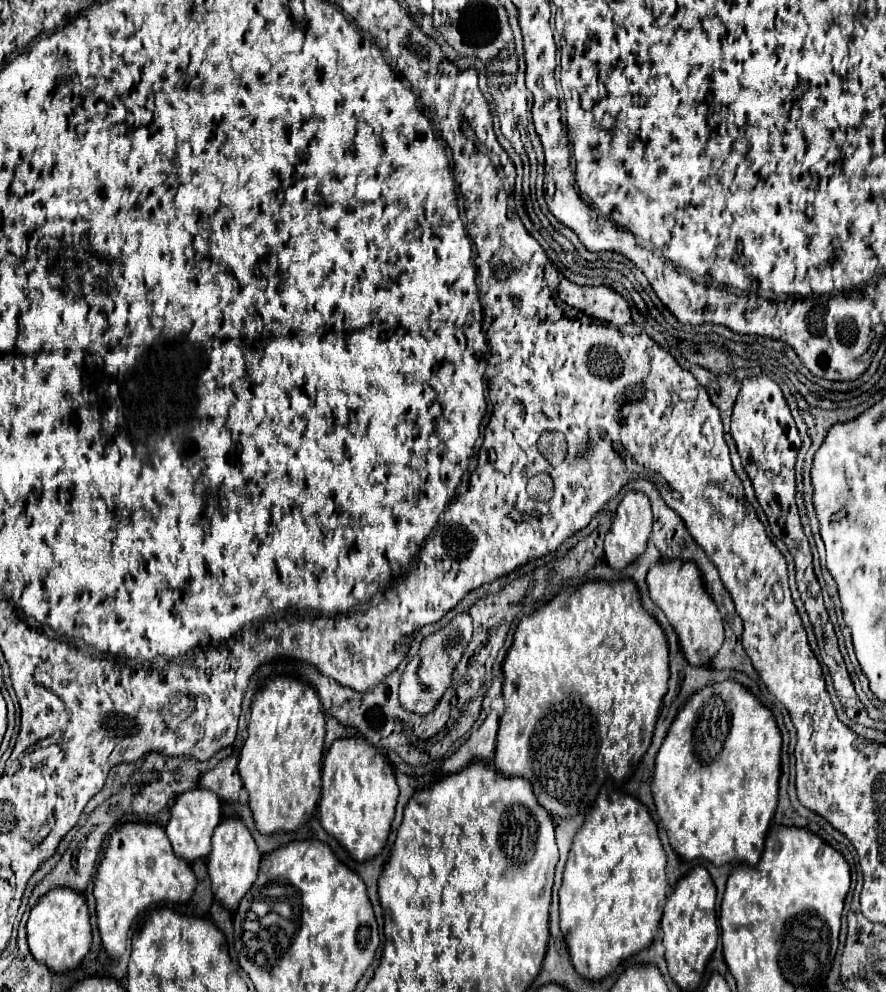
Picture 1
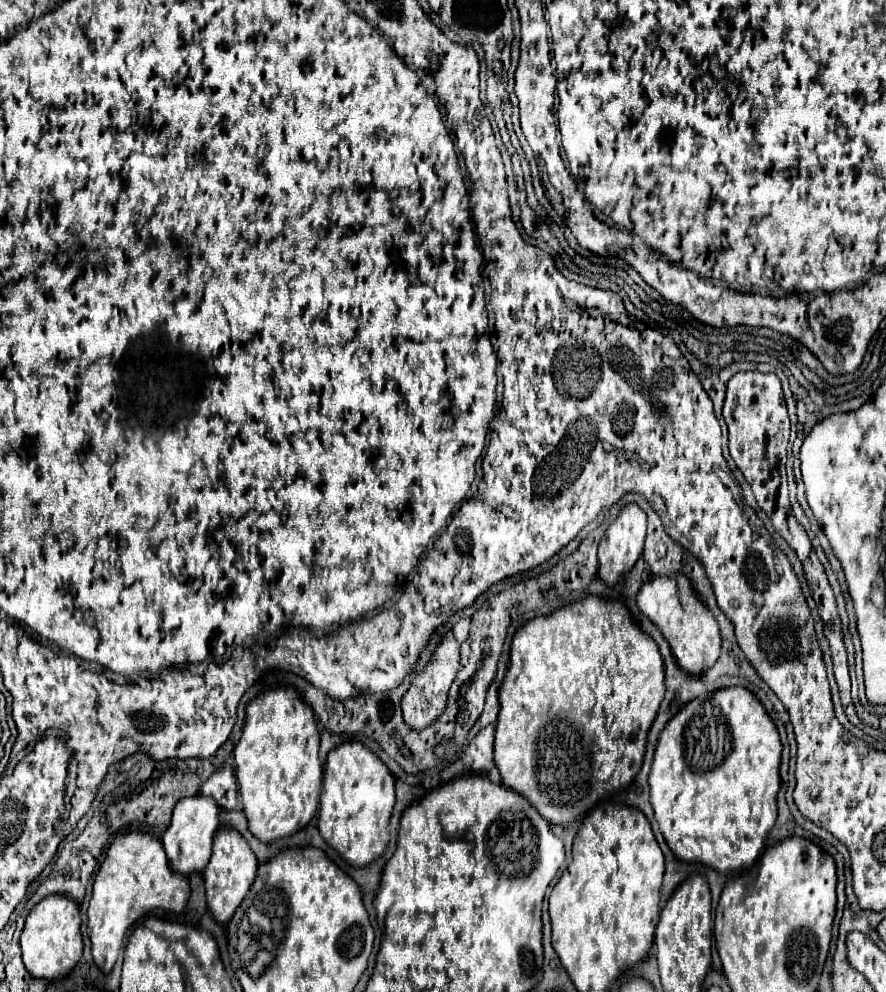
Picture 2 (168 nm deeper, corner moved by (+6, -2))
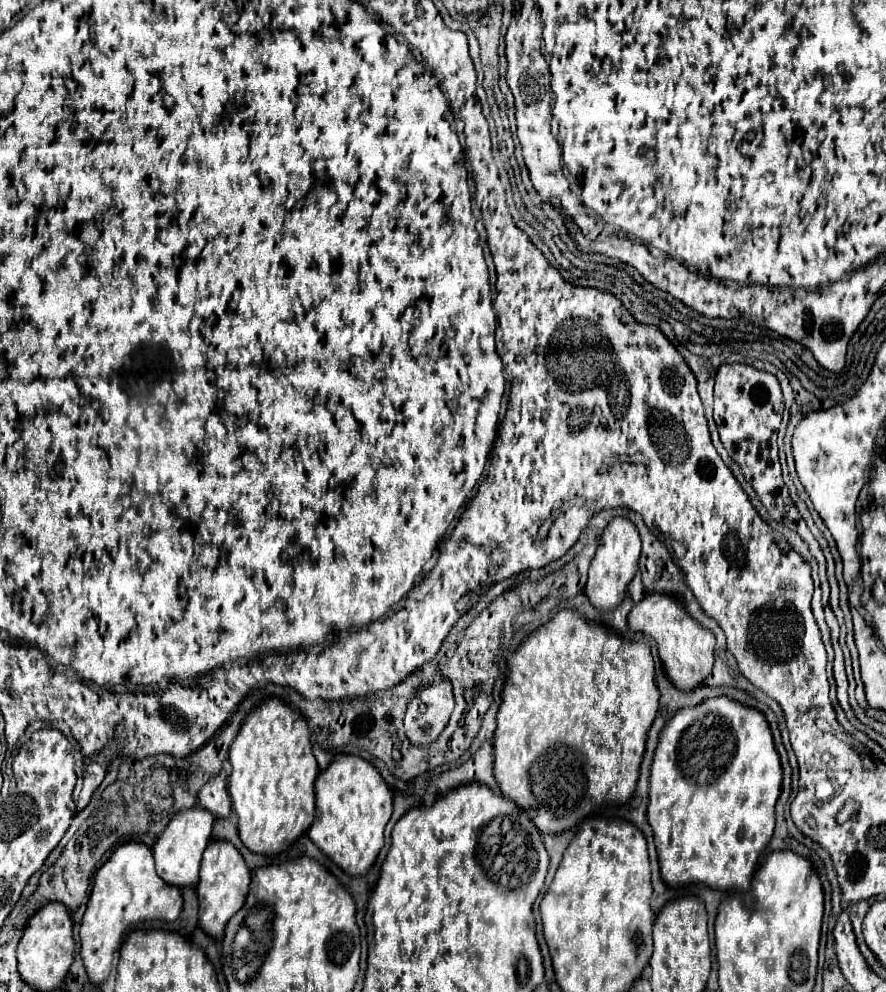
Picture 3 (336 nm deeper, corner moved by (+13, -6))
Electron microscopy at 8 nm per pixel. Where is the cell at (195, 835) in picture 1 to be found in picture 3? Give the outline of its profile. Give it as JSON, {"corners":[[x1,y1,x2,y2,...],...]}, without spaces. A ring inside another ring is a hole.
{"corners":[[195,806,191,810,177,812,171,822,167,824,165,832,153,846,153,856,155,856,155,866,157,874,171,886,183,888,183,886,195,886,199,882,199,864,203,850,207,842,211,840,211,830,213,830,215,816,211,816,207,810,201,806]]}

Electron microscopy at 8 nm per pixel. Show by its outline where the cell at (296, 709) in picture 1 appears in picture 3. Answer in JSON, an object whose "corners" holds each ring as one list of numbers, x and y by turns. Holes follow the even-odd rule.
{"corners":[[269,698,255,708,243,722,235,742,231,744,229,762,233,766,229,776,229,794,233,810,239,816,237,830,241,842,255,854,281,854,285,852,315,818,315,778,319,774,317,760,311,752,311,732,307,720,293,708,285,706,279,698]]}

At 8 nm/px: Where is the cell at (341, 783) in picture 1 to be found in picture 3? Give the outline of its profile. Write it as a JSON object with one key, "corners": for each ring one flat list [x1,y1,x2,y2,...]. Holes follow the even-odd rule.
{"corners":[[341,754,319,774,315,792,317,816,309,828,309,838,349,876,367,874,383,848,383,828,391,818,391,788,383,782,373,764,359,756]]}

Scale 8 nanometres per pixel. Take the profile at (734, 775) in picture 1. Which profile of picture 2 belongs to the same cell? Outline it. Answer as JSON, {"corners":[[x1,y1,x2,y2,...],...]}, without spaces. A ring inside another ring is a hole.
{"corners":[[720,688,716,692,710,692,710,694,704,694,692,702,688,702,662,730,662,734,658,736,658,746,656,746,656,752,654,752,654,762,652,762,652,770,650,770,650,804,654,808,654,816,656,816,656,822,660,826,660,832,664,834,664,840,666,844,670,846,670,850,674,852,674,856,682,862,700,862,700,864,706,864,710,868,714,868,716,872,722,872,722,874,728,874,728,872,734,872,734,870,742,870,742,868,750,868,758,856,762,854,762,848,764,848,764,840,766,840,766,834,770,832,770,828,774,826,776,822,776,794,778,794,778,788,780,788,780,752,782,752,782,744,780,744,780,736,778,736,778,730,774,726,774,722,770,720,770,716,766,714,764,706,758,702,758,698,746,690,746,688]]}

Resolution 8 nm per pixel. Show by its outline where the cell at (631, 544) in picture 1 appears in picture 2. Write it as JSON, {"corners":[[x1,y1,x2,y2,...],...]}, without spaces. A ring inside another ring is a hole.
{"corners":[[626,504,618,518,610,524,610,528,606,530,606,536,600,542,600,550,598,550,598,576,608,584,614,586,622,574,626,574,636,560,642,556,642,548,644,548,644,536,646,536,646,514,640,510,638,504]]}

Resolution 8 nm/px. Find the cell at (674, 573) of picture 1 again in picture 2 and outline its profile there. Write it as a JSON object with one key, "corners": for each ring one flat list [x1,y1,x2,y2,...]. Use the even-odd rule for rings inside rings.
{"corners":[[670,574,670,576,654,576,648,582,642,584,636,604,664,634,668,640,672,654,680,668,686,674,700,676,708,668,714,666,714,662,720,656,720,630,716,618,706,610,706,604,694,594,694,588,690,586,690,580,684,574]]}

